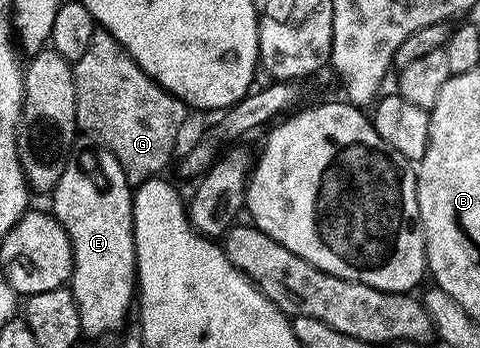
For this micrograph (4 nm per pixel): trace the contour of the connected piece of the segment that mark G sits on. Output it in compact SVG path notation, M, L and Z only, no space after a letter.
M101 28L95 29L87 51L84 56L80 56L78 62L73 63L73 67L78 126L83 131L86 129L90 133L87 135L93 136L113 152L118 163L124 168L125 179L130 182L131 187L137 188L141 182L159 177L174 154L178 133L186 122L187 103L144 73L138 67L136 59L127 54L125 48L108 31Z

